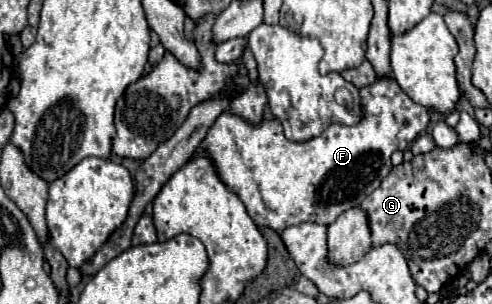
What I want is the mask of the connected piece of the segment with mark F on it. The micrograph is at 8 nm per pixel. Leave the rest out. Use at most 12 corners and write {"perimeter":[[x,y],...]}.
{"perimeter":[[395,80],[307,142],[223,112],[195,150],[263,226],[329,226],[429,124]]}

